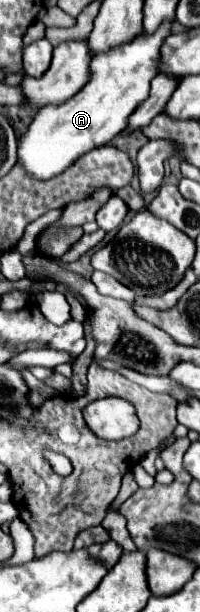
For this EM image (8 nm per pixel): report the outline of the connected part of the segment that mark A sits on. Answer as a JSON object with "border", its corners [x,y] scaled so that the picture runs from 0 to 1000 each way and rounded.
{"border":[[[815,34],[755,57],[695,54],[645,70],[555,77],[455,100],[455,132],[365,162],[295,172],[215,175],[155,208],[95,227],[95,263],[185,292],[255,292],[295,286],[385,260],[475,240],[545,234],[605,217],[645,188],[745,158],[745,136],[795,119],[805,74],[855,57],[855,34]]]}

